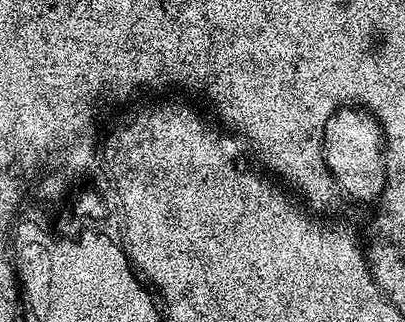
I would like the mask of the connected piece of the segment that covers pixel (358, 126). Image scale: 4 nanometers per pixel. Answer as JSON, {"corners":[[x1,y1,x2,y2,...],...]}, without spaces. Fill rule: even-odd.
{"corners":[[358,107,341,109,324,128,324,161,343,194,362,203,375,202,384,190,383,133,379,121]]}

